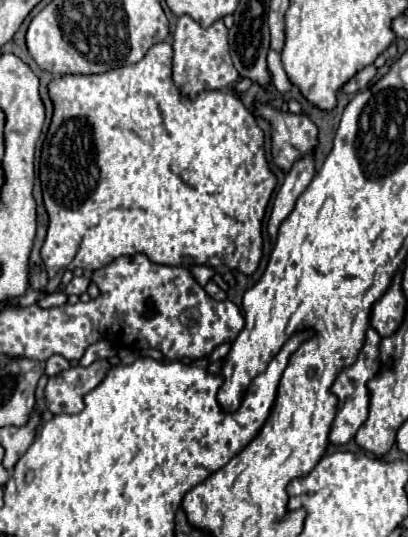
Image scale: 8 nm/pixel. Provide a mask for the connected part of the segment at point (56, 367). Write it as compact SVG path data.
M54 354L54 356L50 356L50 358L46 360L46 374L48 374L48 376L54 376L54 374L62 372L62 370L68 368L68 366L70 366L70 364L68 364L68 360L66 360L64 356Z

